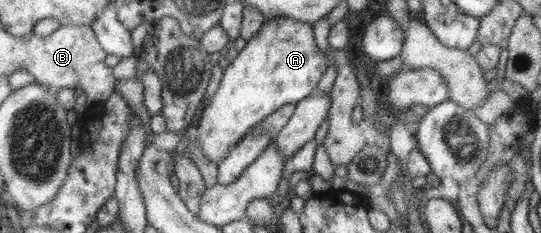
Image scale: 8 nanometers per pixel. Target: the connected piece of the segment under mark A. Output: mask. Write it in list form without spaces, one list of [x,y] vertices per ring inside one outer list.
[[[282,16],[266,18],[262,21],[256,34],[245,42],[243,49],[237,52],[234,59],[222,71],[219,85],[202,112],[196,126],[197,134],[193,135],[198,138],[202,152],[208,159],[218,163],[227,156],[229,150],[237,144],[238,140],[241,140],[248,130],[263,118],[284,104],[297,103],[314,92],[326,67],[325,54],[316,47],[312,26],[309,23],[292,20],[292,18],[282,18]]]

